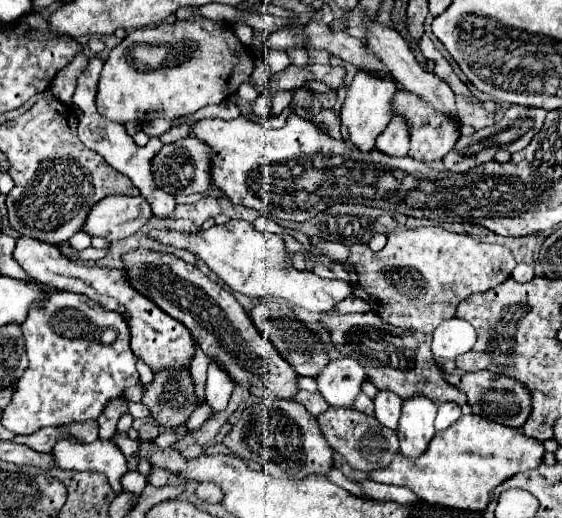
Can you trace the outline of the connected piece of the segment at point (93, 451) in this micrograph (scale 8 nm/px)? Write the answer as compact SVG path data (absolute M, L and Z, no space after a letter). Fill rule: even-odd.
M60 438L50 452L54 456L54 466L62 470L96 470L108 476L110 486L116 494L122 492L122 476L126 474L126 458L111 440L101 446L84 444L76 438Z

